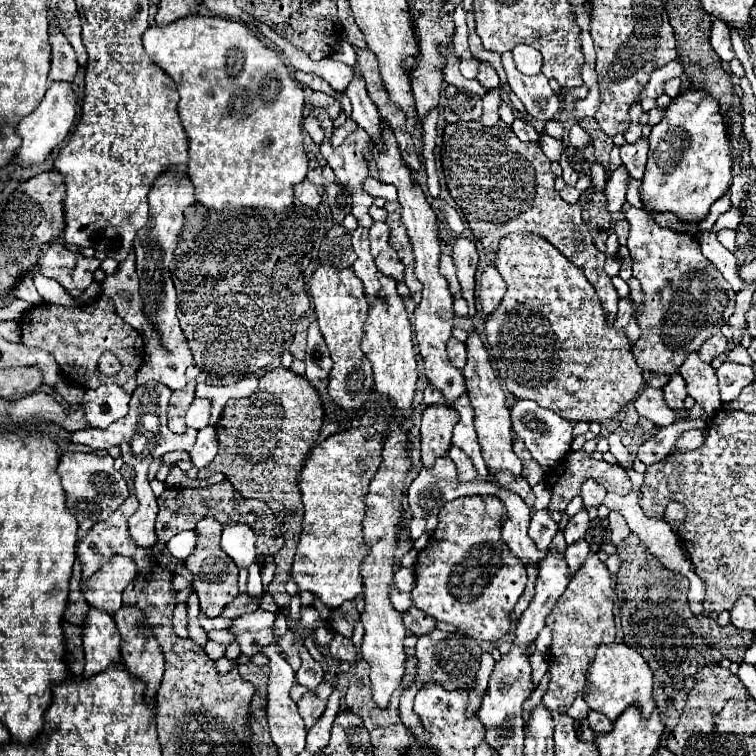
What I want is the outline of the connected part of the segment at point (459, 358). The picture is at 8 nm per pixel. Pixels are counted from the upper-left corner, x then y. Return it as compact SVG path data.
M451 337L449 343L447 343L447 353L449 353L451 363L453 363L455 367L461 369L461 367L465 365L465 361L467 361L467 349L465 349L465 343L461 343L461 341L457 341L455 337Z

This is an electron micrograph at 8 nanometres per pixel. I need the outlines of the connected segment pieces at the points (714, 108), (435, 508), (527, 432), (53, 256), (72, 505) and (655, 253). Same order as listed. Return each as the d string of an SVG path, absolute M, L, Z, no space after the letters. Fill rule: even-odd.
M685 91L677 95L667 107L667 115L663 117L663 121L651 129L649 141L651 141L651 153L641 183L641 201L645 209L649 213L673 213L679 221L687 223L701 221L698 224L699 229L702 232L711 231L711 225L717 221L717 217L731 207L727 189L731 187L733 179L733 151L723 117L719 113L719 103L709 93L703 91Z
M439 457L435 467L421 469L407 491L409 507L413 517L437 515L445 503L463 495L487 495L491 491L489 481L479 485L479 481L461 483L455 473L455 463L447 457Z
M517 399L515 405L509 409L509 413L511 413L513 433L525 441L525 447L531 451L531 455L535 457L535 461L541 465L543 471L549 471L567 455L569 445L573 441L573 435L571 435L573 423L569 423L567 419L559 417L549 409L541 409L539 405L535 405L535 401L529 401L529 399Z
M53 243L41 255L37 267L41 275L57 279L69 293L73 293L73 297L79 297L93 283L93 273L99 265L101 261L97 257L71 253L65 245Z
M65 453L59 461L57 473L63 481L63 489L67 493L67 509L71 515L75 515L79 523L79 537L91 529L97 521L107 519L129 495L127 481L121 477L121 473L113 467L111 455L95 455L95 453Z
M623 205L629 221L629 253L633 259L633 277L639 279L645 293L645 309L637 309L641 337L633 345L639 369L673 375L691 351L713 337L735 311L735 291L723 279L721 271L703 257L699 241L687 233L659 227L645 209Z

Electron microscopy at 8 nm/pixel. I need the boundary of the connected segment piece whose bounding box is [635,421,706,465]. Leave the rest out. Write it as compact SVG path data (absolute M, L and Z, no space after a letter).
M683 421L683 423L675 423L669 427L661 427L651 439L647 439L645 443L641 443L637 447L637 459L643 461L645 465L653 465L657 461L661 461L667 453L673 451L677 439L689 431L689 429L701 429L706 426L704 421Z

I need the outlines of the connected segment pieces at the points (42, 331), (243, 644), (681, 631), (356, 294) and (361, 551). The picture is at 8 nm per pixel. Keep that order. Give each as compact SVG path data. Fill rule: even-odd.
M99 295L95 301L89 301L87 305L79 307L61 307L61 305L49 305L41 303L31 307L21 317L21 343L27 347L43 349L55 357L55 361L61 365L61 371L71 385L89 387L91 379L97 383L105 383L103 375L97 371L99 357L105 351L111 351L123 365L123 369L115 375L113 383L117 383L123 391L133 393L137 387L135 375L139 365L143 363L143 337L139 331L135 331L131 325L123 321L123 317L117 315L113 301L107 295Z
M257 609L253 613L241 615L233 619L233 625L229 631L237 637L237 643L241 647L241 653L251 657L271 641L271 625L273 625L273 613L267 613L263 609Z
M629 533L617 547L617 553L621 555L621 569L615 577L615 603L621 615L623 641L639 651L653 671L653 699L661 711L665 735L669 735L679 723L687 695L693 689L695 673L719 663L723 657L741 663L745 649L755 643L755 631L739 629L733 623L721 627L711 617L695 615L687 601L687 577L667 569L635 533Z
M321 265L315 269L309 281L309 295L313 299L317 323L333 361L327 393L345 411L357 411L363 407L373 389L371 363L361 351L361 339L365 335L365 321L369 313L369 305L363 295L363 283L351 269L337 271L333 267Z
M373 427L347 429L317 443L299 469L305 515L291 575L299 591L313 593L329 609L337 609L363 591L361 565L367 557L367 543L361 521L367 513L365 495L369 483L381 465L381 449L383 435Z

